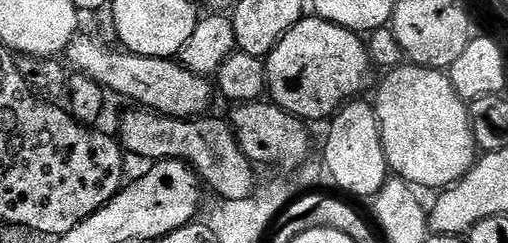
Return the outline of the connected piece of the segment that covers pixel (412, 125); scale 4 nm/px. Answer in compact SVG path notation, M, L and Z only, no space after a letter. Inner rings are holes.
M405 64L399 66L397 70L387 71L383 77L380 87L376 90L374 105L389 171L413 187L425 186L426 189L432 190L431 192L439 192L453 186L460 178L465 178L476 165L478 147L472 134L469 107L464 99L454 92L447 73L443 70L431 70L425 66Z

